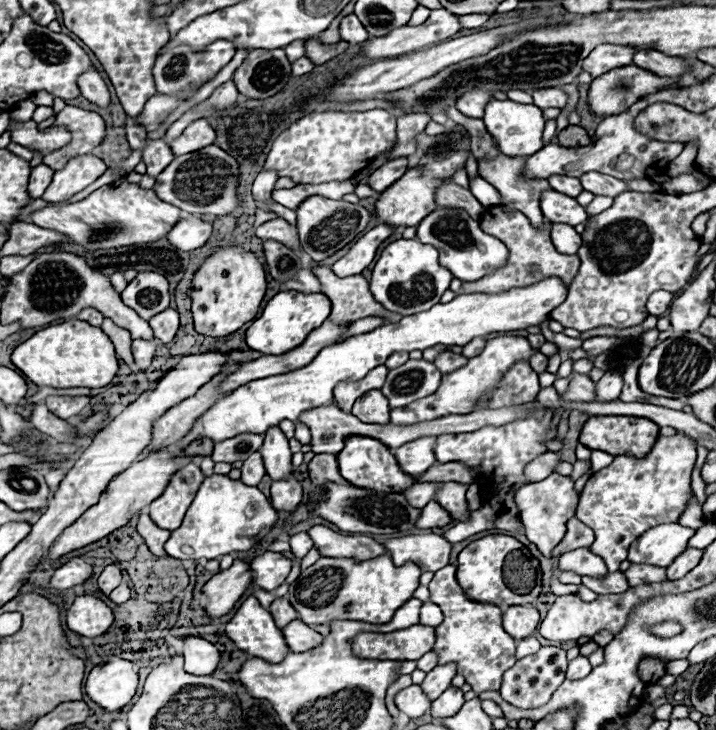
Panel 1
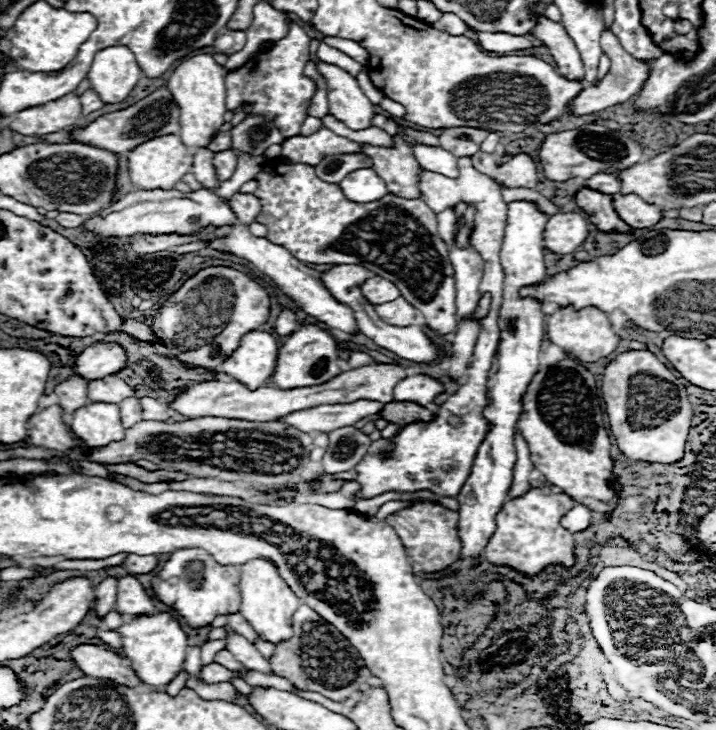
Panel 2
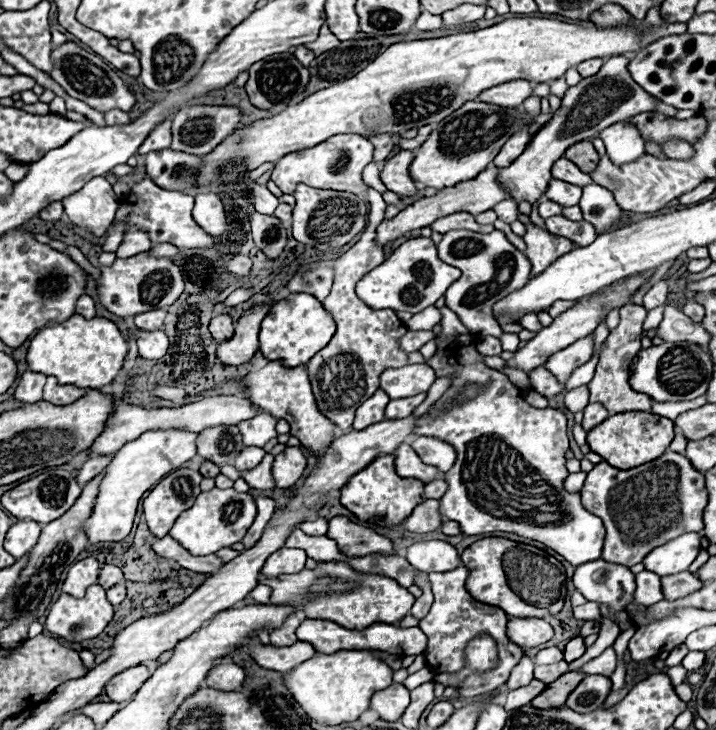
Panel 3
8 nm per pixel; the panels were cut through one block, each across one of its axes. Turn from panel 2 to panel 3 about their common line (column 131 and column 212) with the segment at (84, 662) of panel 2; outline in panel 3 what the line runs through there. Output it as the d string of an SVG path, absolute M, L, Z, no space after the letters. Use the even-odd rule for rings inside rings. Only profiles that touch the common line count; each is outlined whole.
M222 660L220 664L216 664L208 676L206 676L206 684L210 688L216 688L216 690L222 690L222 692L230 692L230 690L238 690L244 682L244 670L230 662L230 660Z

